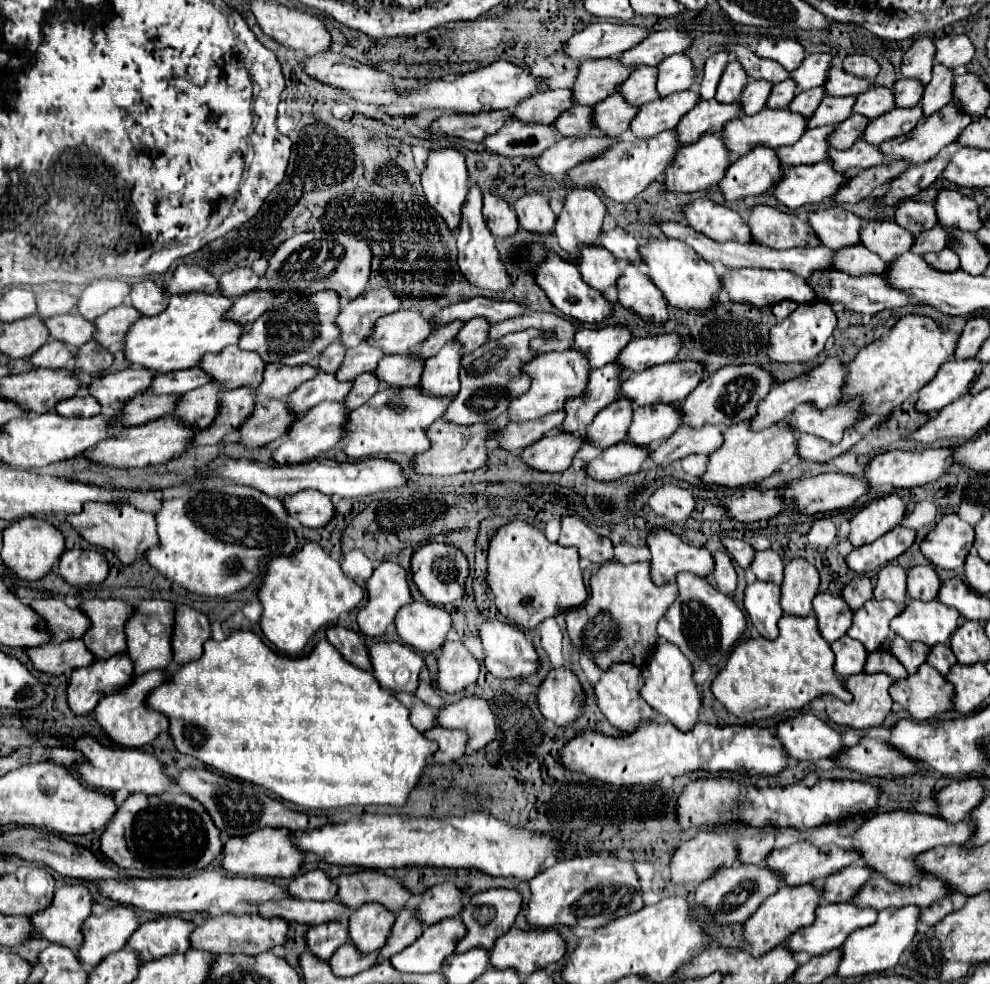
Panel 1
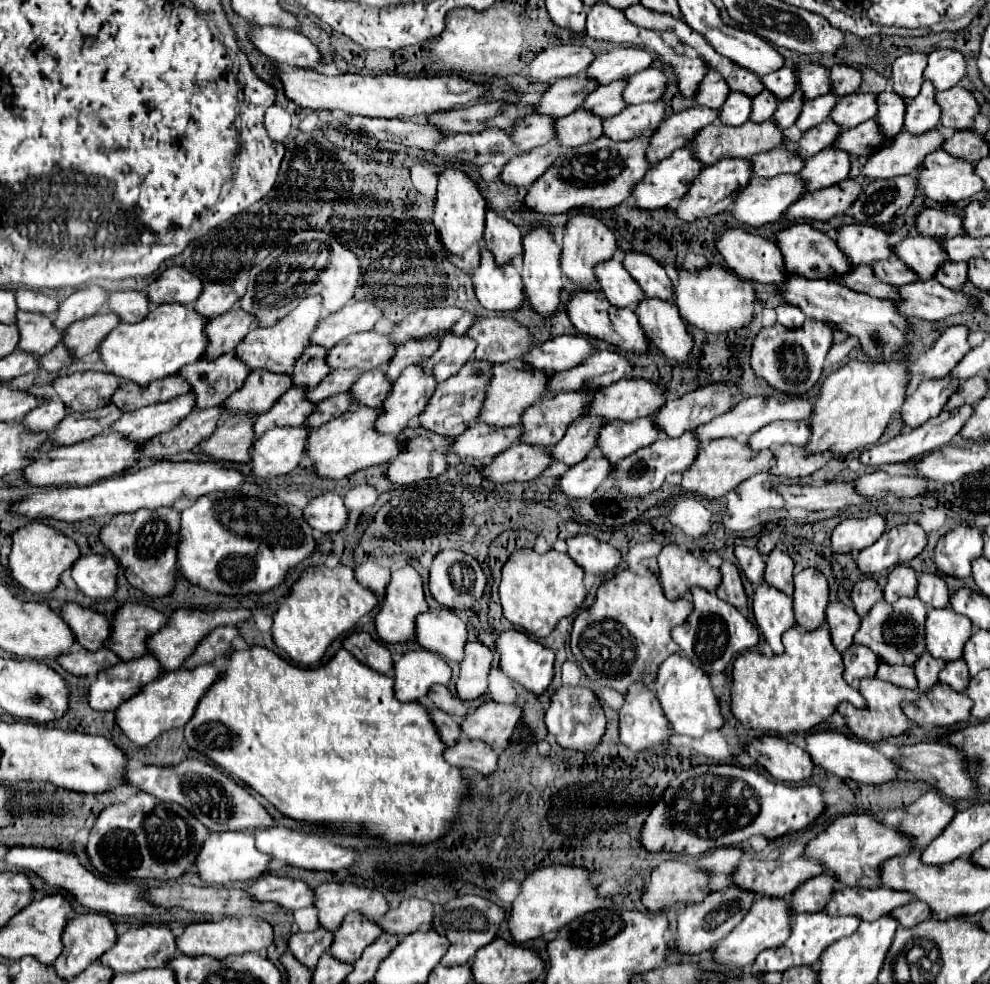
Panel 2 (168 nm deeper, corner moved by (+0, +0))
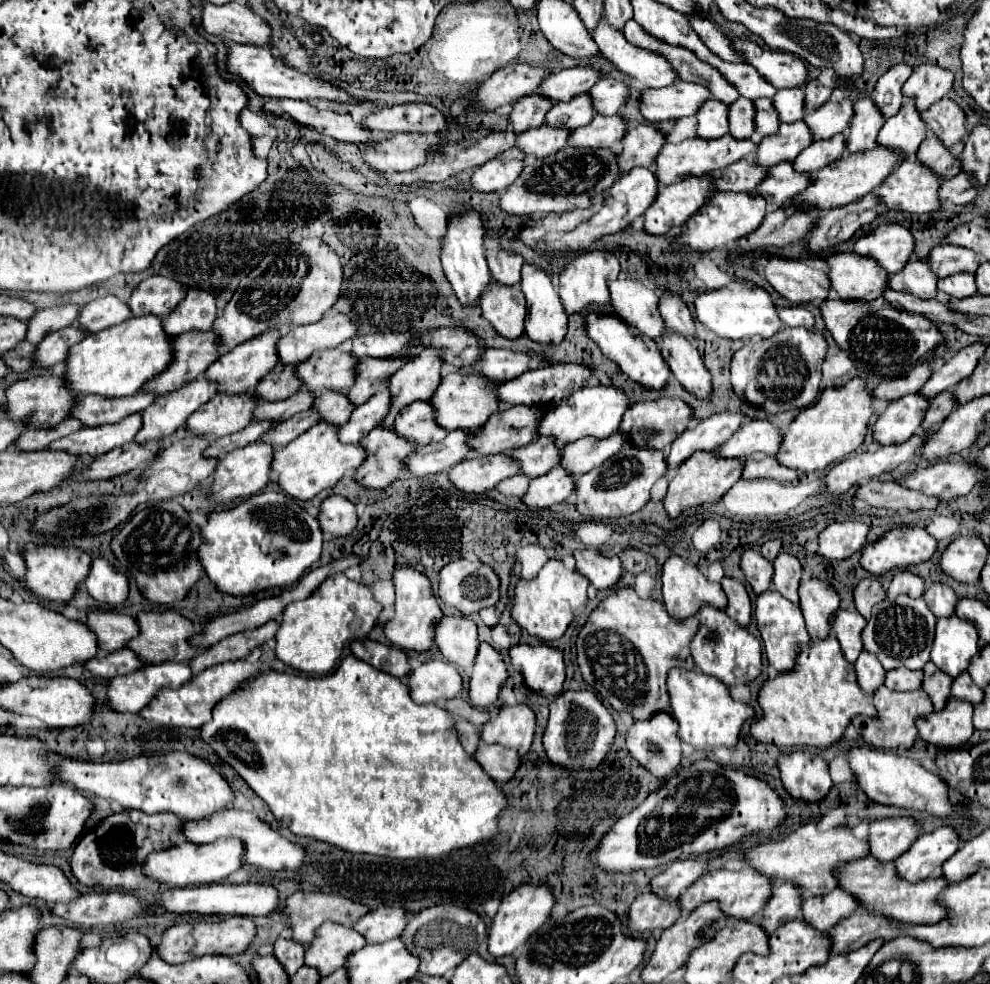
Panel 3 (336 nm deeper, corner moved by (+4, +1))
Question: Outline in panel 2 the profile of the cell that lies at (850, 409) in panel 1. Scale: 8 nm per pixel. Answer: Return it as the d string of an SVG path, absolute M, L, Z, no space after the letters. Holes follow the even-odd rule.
M778 420L770 422L768 426L760 428L756 434L750 436L750 448L752 450L764 450L764 448L774 448L780 444L796 444L804 446L810 438L808 430L808 420L804 422L788 422L788 420Z

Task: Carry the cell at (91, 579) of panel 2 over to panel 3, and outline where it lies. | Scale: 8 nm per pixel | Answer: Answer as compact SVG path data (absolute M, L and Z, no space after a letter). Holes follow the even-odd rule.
M96 557L86 579L86 589L100 603L122 605L128 599L128 577L106 559Z

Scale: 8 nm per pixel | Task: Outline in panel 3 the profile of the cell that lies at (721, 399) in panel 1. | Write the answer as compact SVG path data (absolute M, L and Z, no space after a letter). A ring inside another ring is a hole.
M660 397L656 401L644 401L644 403L632 403L620 423L620 433L624 433L624 437L628 437L628 443L634 447L646 447L646 449L666 449L676 435L680 435L688 423L692 421L692 409L688 405L684 405L684 401L680 399L668 399L668 397Z

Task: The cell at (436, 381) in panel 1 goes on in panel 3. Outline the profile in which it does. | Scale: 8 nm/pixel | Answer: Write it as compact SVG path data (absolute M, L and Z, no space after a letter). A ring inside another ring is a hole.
M382 385L382 389L372 395L364 405L356 407L352 411L352 417L348 419L346 425L338 427L338 437L340 443L358 443L364 435L368 435L390 411L390 393L388 387Z

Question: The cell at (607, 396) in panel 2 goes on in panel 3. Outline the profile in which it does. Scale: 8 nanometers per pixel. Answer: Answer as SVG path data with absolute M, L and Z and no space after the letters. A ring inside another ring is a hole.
M602 385L584 387L584 389L578 389L576 393L564 397L564 401L560 401L554 409L550 409L542 415L542 421L538 425L538 435L554 437L554 441L560 449L566 443L572 443L586 435L604 439L618 431L620 419L626 409L628 409L628 399L626 399L624 391L614 389L614 387L602 387Z

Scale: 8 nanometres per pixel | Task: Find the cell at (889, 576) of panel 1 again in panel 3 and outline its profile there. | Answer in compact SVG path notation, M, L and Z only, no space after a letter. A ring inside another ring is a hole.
M898 571L890 583L888 599L896 599L898 595L910 595L910 597L922 597L926 589L926 583L922 577L910 573L910 571Z

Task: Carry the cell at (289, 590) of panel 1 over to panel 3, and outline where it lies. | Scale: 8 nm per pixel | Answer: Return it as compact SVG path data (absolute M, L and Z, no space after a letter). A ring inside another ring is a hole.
M344 573L330 575L308 599L294 601L286 607L276 633L276 657L298 671L328 675L340 659L346 641L366 639L380 611L382 605L372 597L368 585L350 581Z

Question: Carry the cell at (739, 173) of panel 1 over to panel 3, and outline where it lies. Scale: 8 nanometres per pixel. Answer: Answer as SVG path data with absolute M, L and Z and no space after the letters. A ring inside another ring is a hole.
M688 177L680 183L660 187L656 201L644 213L644 231L652 235L666 235L672 227L688 221L712 195L712 177Z

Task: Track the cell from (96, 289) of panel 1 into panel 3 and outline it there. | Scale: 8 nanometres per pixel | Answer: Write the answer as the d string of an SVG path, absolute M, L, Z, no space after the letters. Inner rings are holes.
M60 305L60 307L36 311L28 321L26 339L32 345L38 345L48 333L54 333L58 329L64 329L64 327L76 323L78 311L80 311L80 307L76 307L76 305Z

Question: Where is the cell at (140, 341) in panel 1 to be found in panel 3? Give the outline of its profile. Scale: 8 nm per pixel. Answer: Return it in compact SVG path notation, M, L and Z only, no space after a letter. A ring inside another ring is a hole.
M142 315L142 317L130 317L128 321L108 327L100 333L90 333L86 335L80 343L72 345L68 357L66 357L66 389L74 393L74 397L80 397L84 393L88 395L100 395L106 399L118 399L118 397L128 397L140 391L140 387L150 381L154 375L162 373L168 363L172 361L172 339L166 337L162 331L162 321L156 315Z

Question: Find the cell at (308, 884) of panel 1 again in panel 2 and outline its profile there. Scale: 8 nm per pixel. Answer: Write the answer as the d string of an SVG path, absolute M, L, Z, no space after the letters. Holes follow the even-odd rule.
M274 874L258 878L250 888L246 888L246 892L260 902L276 902L290 910L300 910L314 902L314 890L310 884L304 880L292 880Z

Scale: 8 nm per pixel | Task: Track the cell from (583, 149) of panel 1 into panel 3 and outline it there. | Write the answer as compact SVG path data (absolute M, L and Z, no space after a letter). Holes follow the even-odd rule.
M504 155L494 157L492 161L480 165L472 177L470 187L478 193L496 193L508 189L516 181L516 177L522 173L522 161L508 159Z

